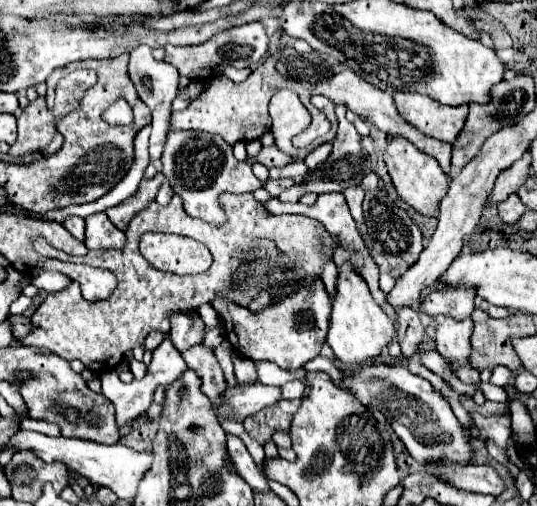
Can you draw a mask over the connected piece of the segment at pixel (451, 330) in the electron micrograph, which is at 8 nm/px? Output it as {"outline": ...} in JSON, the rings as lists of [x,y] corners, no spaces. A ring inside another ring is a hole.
{"outline":[[[442,317],[436,325],[436,349],[442,357],[450,359],[456,367],[458,379],[468,385],[480,383],[480,373],[468,365],[470,355],[470,335],[472,335],[472,319],[456,321],[452,317]]]}

